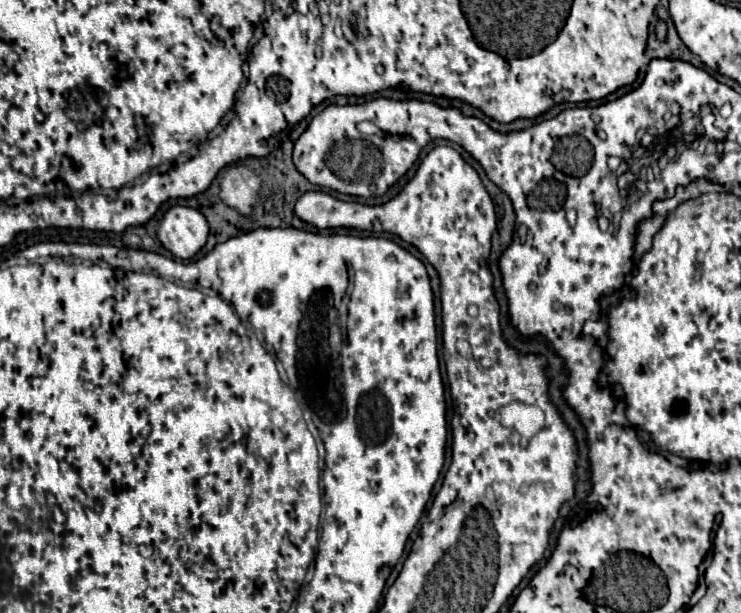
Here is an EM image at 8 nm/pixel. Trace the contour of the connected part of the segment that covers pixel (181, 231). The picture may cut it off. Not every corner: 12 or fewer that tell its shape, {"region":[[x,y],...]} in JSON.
{"region":[[171,206],[157,238],[177,258],[207,242],[205,216]]}

